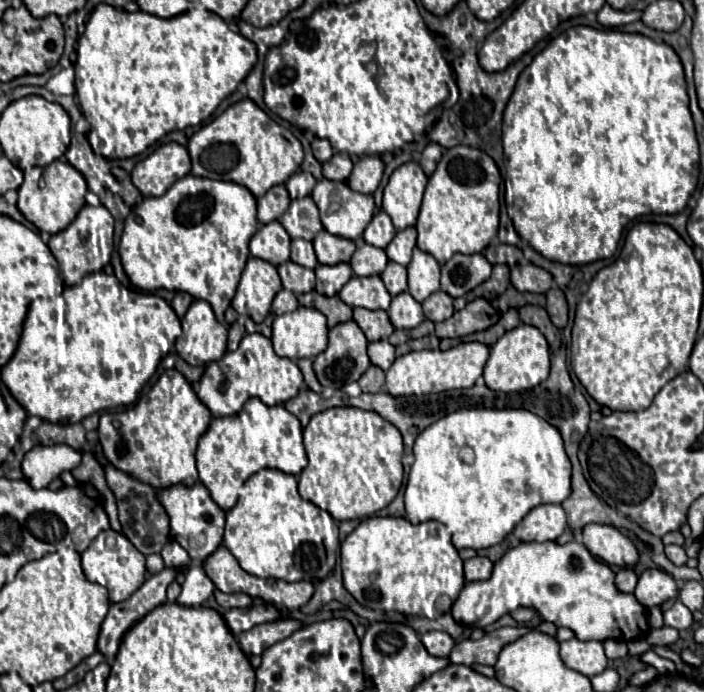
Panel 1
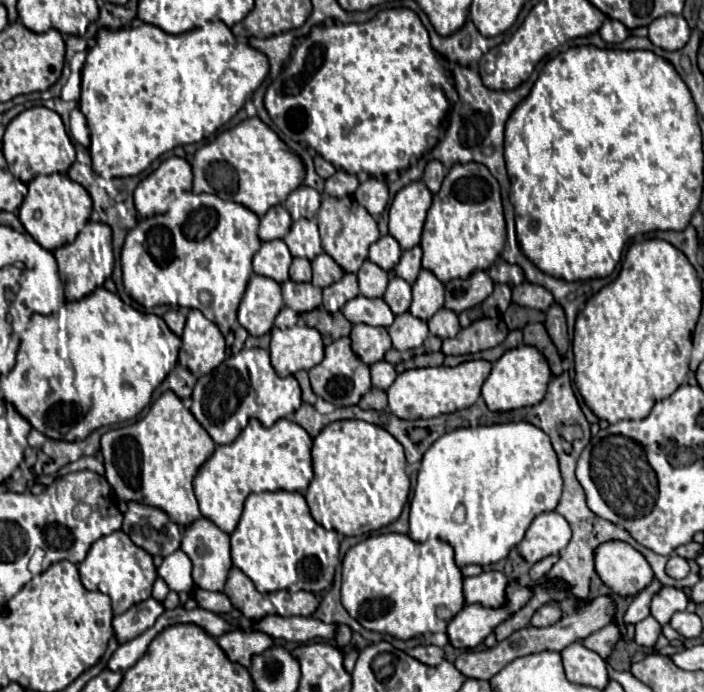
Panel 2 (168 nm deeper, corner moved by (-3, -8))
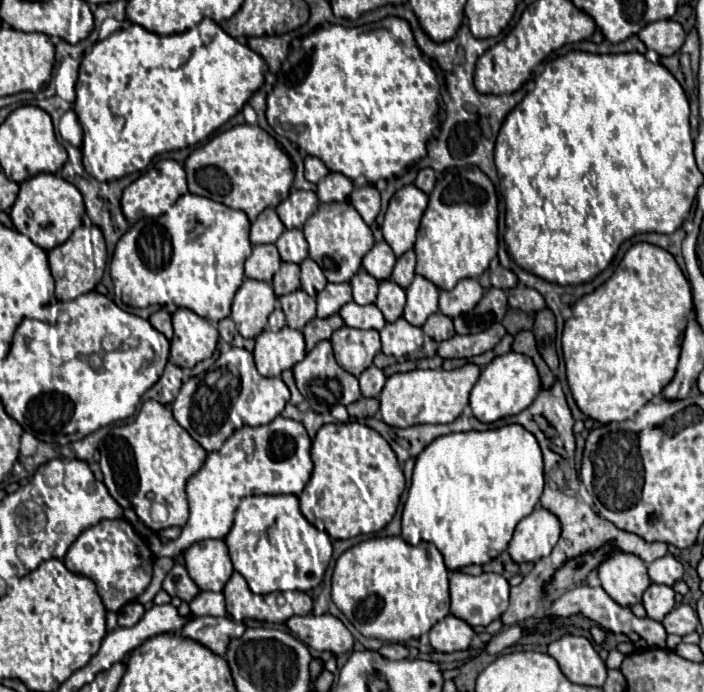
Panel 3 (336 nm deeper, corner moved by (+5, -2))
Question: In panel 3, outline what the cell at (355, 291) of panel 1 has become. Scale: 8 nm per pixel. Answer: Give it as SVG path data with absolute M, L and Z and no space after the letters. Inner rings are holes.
M350 301L340 309L340 315L348 327L356 327L356 329L378 329L380 331L386 325L382 311L372 303L358 305Z

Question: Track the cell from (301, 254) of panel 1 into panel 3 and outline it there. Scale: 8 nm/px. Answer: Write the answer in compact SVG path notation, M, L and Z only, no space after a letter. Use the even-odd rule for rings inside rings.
M282 263L278 273L274 275L274 291L276 295L286 295L300 287L300 267L296 263Z

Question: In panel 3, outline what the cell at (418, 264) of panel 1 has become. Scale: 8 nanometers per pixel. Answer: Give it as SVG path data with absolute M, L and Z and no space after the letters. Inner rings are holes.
M416 275L414 281L406 287L406 307L404 307L404 319L410 325L422 327L426 319L438 311L438 287L424 279L422 275Z

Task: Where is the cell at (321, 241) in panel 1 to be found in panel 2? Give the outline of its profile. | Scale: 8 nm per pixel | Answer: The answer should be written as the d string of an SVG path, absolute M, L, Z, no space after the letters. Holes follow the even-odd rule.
M320 253L314 261L312 261L312 285L324 289L336 281L342 279L344 271L340 269L340 265L336 265L336 261L332 261L332 257L328 257L326 253Z

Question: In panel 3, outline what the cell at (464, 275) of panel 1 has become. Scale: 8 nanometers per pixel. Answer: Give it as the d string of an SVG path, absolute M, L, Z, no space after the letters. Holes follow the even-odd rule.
M462 279L452 291L440 291L440 311L454 319L476 307L482 295L484 289L476 279Z

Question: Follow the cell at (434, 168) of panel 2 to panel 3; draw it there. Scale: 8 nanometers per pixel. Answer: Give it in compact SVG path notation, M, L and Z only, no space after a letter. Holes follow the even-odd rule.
M426 167L426 169L420 169L420 171L418 171L418 177L416 177L414 185L416 185L418 189L422 189L424 193L430 193L432 187L434 187L434 181L436 181L436 173L434 173L430 167Z

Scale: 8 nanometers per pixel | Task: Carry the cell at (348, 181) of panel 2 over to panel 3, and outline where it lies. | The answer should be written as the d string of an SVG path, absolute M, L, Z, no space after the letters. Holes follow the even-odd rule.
M328 173L320 183L318 183L318 199L328 203L328 201L346 201L352 191L352 181L346 175L340 173Z

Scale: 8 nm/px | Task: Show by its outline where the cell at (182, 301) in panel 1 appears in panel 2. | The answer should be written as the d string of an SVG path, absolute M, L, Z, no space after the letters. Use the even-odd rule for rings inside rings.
M168 311L162 319L166 321L166 325L168 325L168 329L172 333L176 333L178 337L182 335L182 329L184 329L184 323L186 323L186 315L184 313L180 313L180 311Z

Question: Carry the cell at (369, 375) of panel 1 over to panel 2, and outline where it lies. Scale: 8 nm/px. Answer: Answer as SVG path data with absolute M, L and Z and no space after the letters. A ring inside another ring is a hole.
M372 389L368 393L368 397L362 397L360 399L360 409L374 409L374 411L384 411L388 405L388 399L386 397L386 391L382 389Z

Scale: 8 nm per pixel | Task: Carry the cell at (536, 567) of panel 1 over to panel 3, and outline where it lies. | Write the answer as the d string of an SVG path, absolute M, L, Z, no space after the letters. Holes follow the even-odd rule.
M446 615L430 629L430 643L436 651L454 653L468 649L474 639L474 629L464 623L464 619L456 619L456 615Z

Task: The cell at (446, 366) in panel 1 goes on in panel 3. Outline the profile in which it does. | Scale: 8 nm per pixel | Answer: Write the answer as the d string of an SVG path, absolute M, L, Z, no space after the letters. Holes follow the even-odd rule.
M466 363L460 369L414 369L388 377L380 393L382 421L392 427L410 427L418 423L452 423L468 405L470 391L478 381L480 367Z

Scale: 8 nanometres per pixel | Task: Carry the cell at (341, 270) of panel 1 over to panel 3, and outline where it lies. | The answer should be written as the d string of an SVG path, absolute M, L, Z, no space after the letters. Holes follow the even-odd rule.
M328 283L320 295L316 295L318 301L318 315L328 317L338 313L338 309L352 301L352 289L348 283Z

